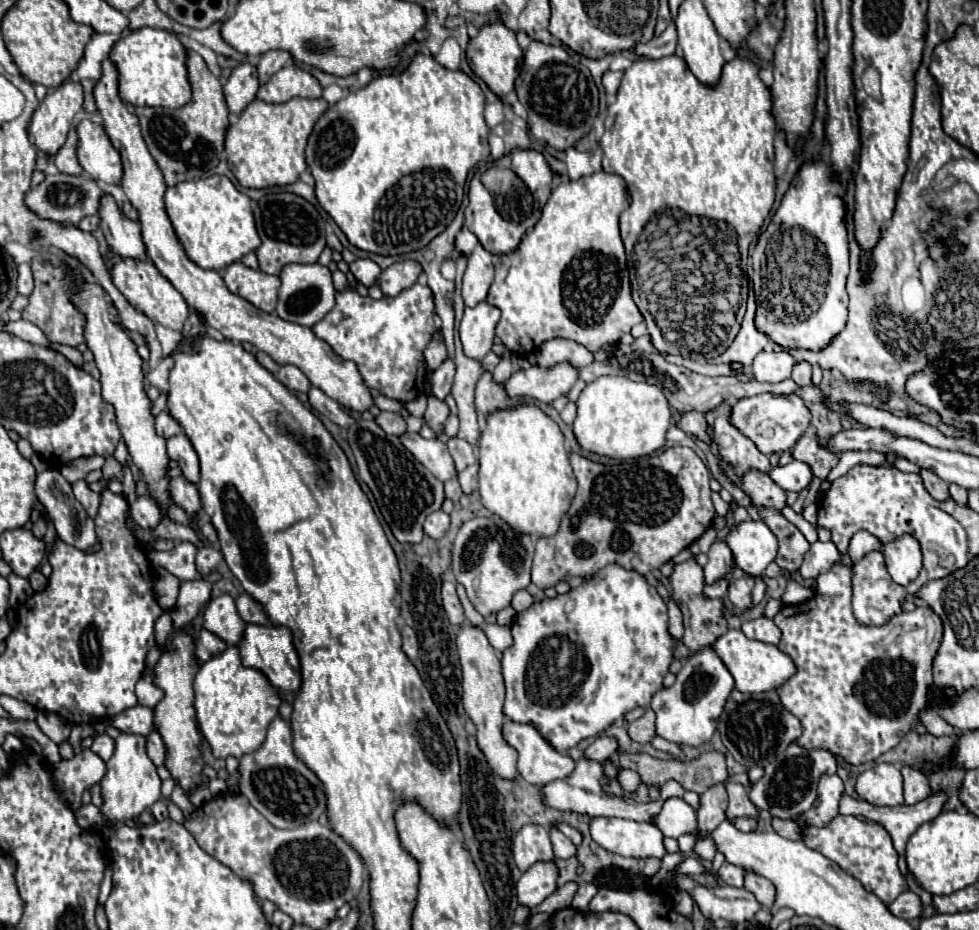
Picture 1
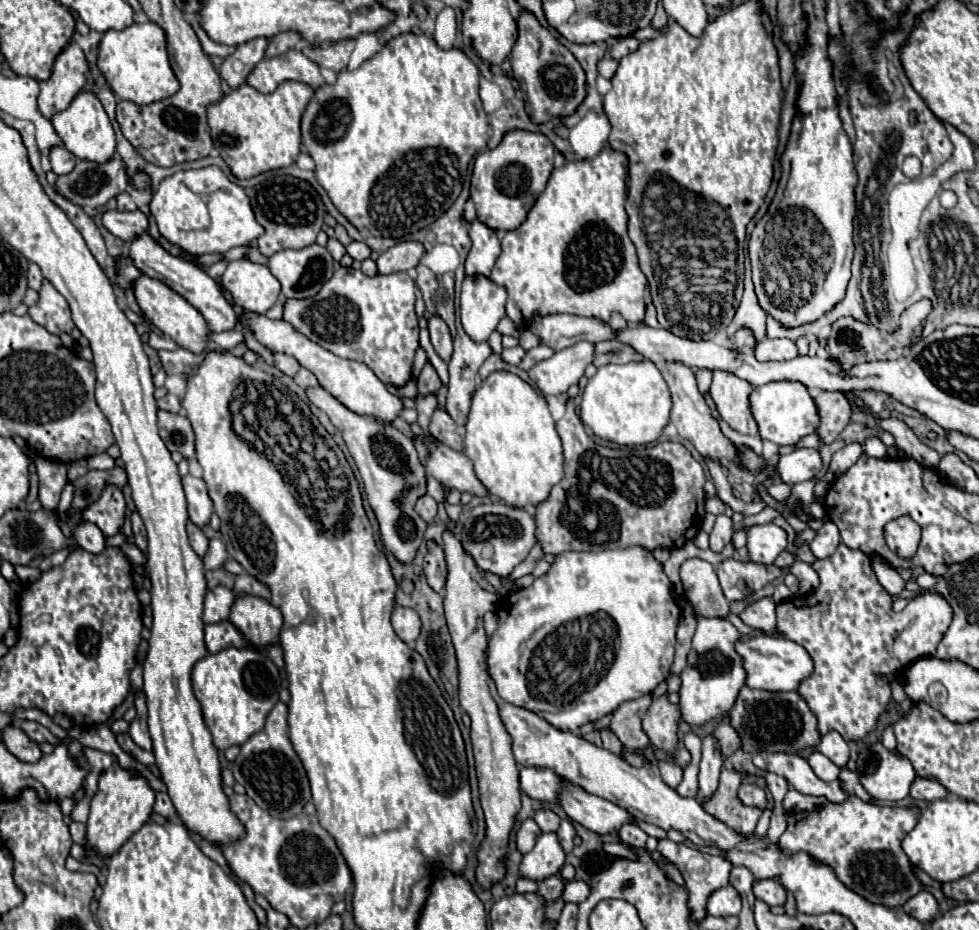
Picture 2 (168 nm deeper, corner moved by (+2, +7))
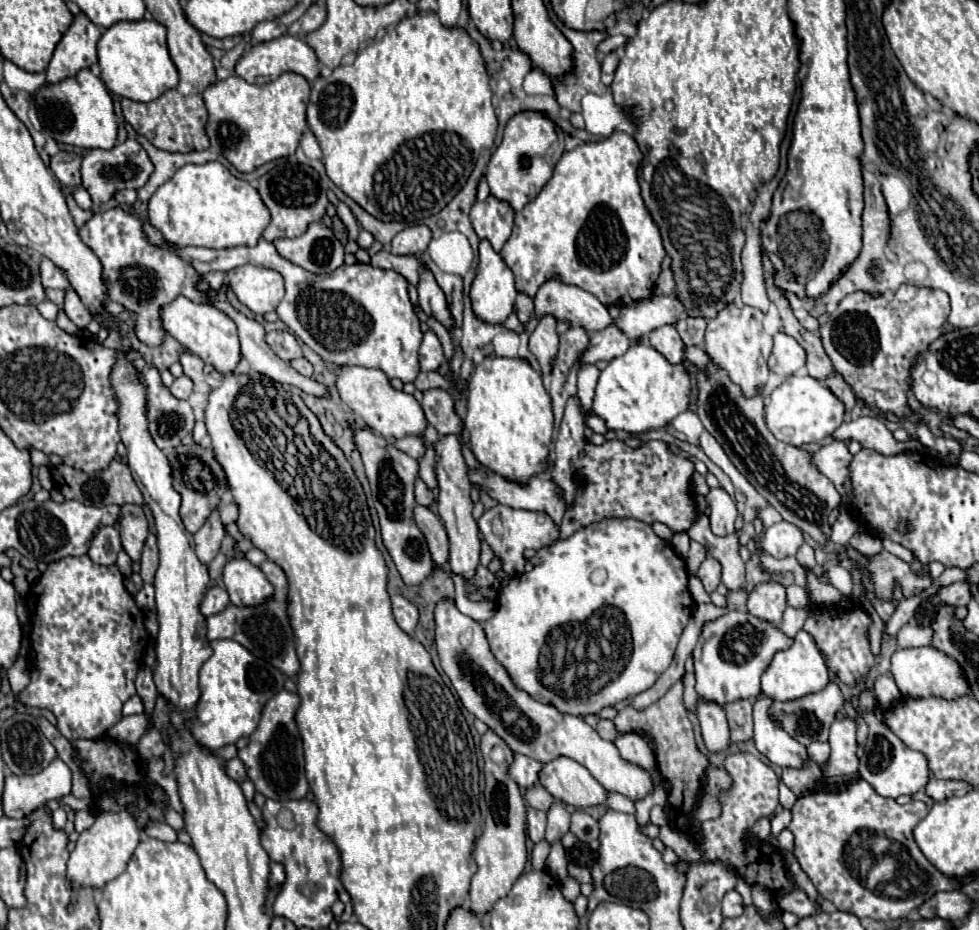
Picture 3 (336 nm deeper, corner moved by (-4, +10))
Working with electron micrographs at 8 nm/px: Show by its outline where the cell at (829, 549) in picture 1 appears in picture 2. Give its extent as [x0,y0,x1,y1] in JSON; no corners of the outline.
[810,520,840,558]

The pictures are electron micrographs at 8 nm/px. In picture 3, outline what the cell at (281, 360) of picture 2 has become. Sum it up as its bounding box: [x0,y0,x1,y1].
[268,331,302,361]

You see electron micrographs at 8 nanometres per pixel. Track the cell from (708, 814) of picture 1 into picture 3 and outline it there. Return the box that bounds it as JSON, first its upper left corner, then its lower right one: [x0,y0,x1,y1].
[696,697,730,751]

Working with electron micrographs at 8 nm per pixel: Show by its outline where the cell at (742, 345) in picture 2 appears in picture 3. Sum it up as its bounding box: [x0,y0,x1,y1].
[706,303,772,395]

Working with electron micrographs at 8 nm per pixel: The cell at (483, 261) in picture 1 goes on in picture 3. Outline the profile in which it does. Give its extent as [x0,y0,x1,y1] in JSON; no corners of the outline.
[470,195,514,251]

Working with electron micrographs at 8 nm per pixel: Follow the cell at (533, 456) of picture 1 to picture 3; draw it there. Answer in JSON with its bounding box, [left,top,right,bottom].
[464,355,554,483]

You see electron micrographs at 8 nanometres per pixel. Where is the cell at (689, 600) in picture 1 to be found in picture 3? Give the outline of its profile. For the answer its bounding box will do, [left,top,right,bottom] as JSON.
[698,557,722,593]

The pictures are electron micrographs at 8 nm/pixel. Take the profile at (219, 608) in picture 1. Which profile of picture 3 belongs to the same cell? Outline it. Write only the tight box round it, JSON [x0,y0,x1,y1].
[200,587,228,617]

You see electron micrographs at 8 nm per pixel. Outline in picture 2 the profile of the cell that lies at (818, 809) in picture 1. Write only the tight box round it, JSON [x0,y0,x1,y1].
[808,754,840,780]

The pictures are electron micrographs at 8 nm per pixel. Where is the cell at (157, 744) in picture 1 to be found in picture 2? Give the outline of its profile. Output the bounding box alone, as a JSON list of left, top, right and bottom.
[128,694,152,750]

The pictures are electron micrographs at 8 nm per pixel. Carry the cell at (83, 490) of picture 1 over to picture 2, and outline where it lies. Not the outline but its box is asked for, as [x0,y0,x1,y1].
[82,484,126,536]

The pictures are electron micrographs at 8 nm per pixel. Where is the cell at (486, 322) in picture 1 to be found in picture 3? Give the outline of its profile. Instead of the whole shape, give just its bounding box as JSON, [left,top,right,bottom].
[470,239,514,321]

